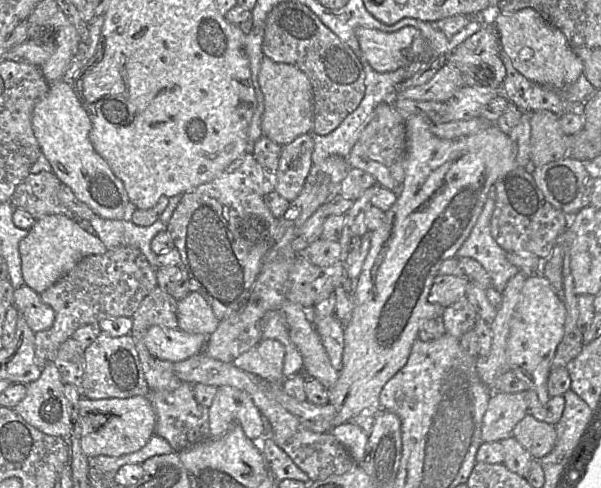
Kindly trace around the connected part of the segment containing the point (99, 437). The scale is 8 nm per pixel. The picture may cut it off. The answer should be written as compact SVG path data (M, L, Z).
M147 396L104 399L81 397L78 406L85 431L81 437L81 448L88 458L100 455L119 457L136 452L155 434L156 414Z

